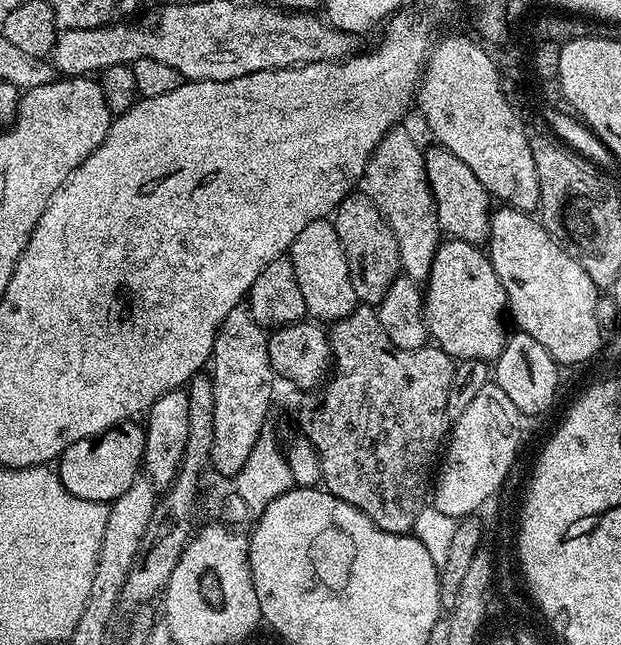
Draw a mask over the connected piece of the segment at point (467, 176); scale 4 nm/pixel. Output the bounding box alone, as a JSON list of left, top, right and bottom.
[424,146,494,245]

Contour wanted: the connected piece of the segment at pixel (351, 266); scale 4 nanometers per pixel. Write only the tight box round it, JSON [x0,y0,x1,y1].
[334,190,402,306]

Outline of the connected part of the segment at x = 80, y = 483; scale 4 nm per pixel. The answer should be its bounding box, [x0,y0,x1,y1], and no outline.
[58,422,144,504]

